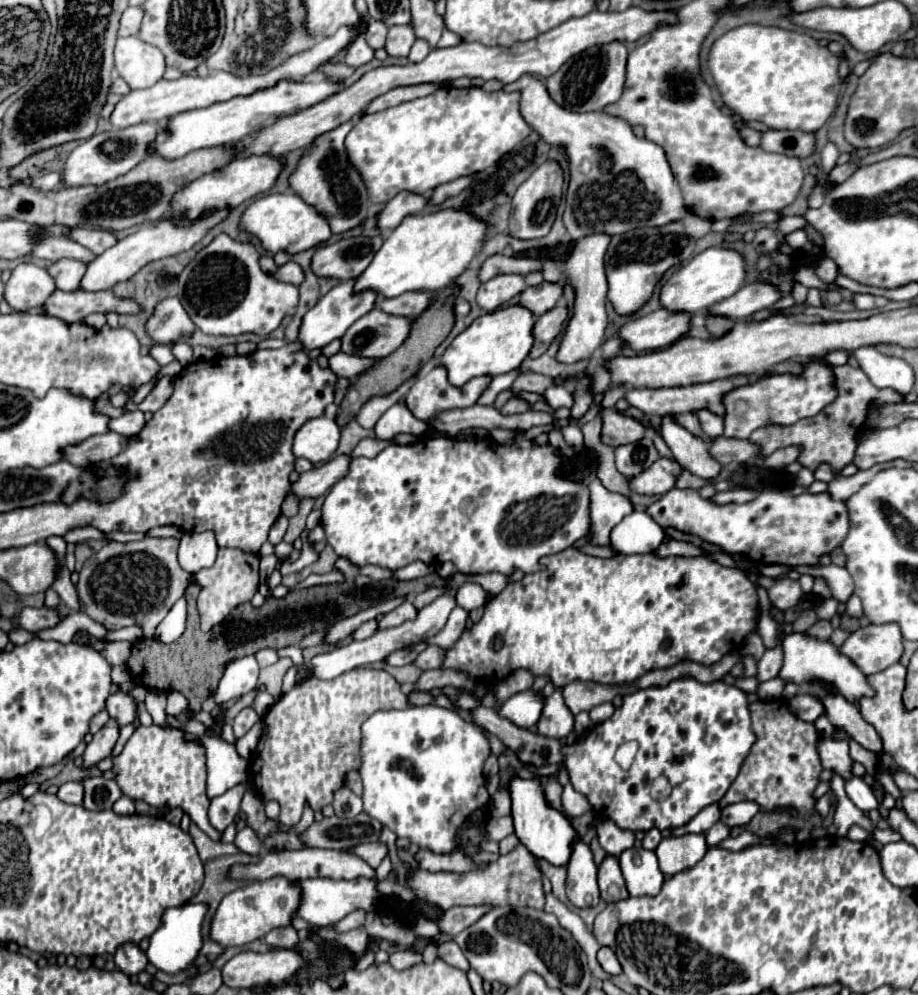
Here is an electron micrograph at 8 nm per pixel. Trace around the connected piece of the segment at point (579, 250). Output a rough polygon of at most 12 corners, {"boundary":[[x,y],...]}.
{"boundary":[[604,233],[576,241],[574,317],[556,359],[590,359],[606,331]]}

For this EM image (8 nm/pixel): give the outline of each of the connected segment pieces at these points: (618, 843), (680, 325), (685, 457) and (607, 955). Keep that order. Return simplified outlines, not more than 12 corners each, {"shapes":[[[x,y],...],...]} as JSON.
{"shapes":[[[598,821],[596,833],[608,855],[620,855],[636,841],[630,829]],[[658,309],[626,323],[636,351],[662,349],[690,331],[692,313]],[[664,415],[660,433],[674,459],[702,479],[722,465],[708,443]],[[610,947],[598,951],[598,963],[610,975],[620,975],[622,967]]]}

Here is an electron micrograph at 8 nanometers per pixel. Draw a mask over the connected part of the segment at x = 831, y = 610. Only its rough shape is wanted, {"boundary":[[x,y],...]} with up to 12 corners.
{"boundary":[[834,597],[816,605],[820,619],[832,619],[838,611]]}

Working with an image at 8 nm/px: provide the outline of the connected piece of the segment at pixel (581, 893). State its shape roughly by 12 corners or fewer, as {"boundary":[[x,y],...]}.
{"boundary":[[580,839],[568,861],[566,893],[576,907],[600,901],[596,863]]}

